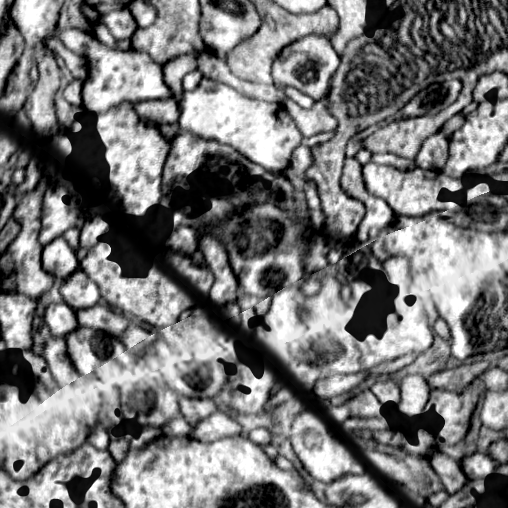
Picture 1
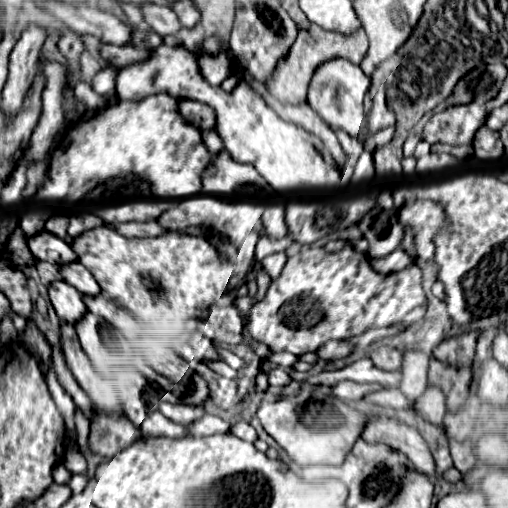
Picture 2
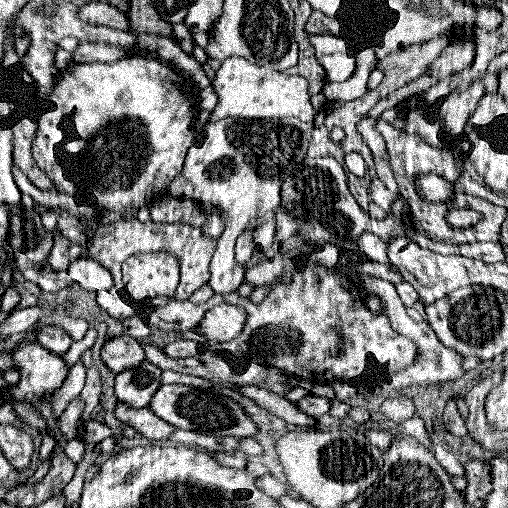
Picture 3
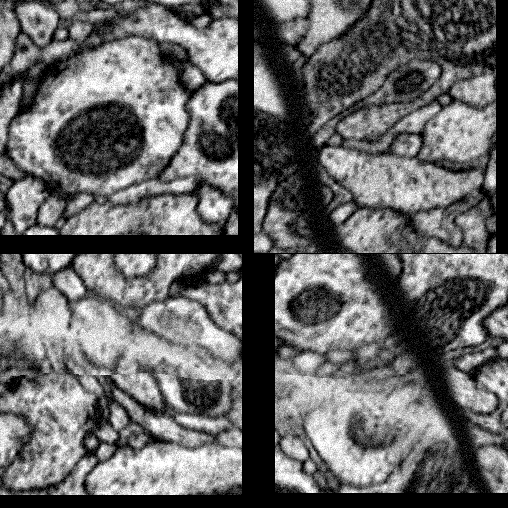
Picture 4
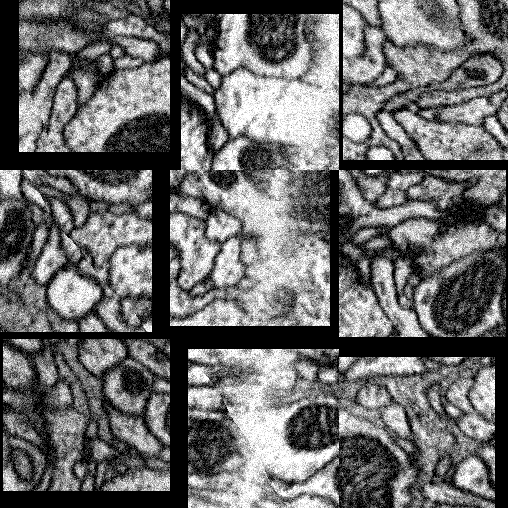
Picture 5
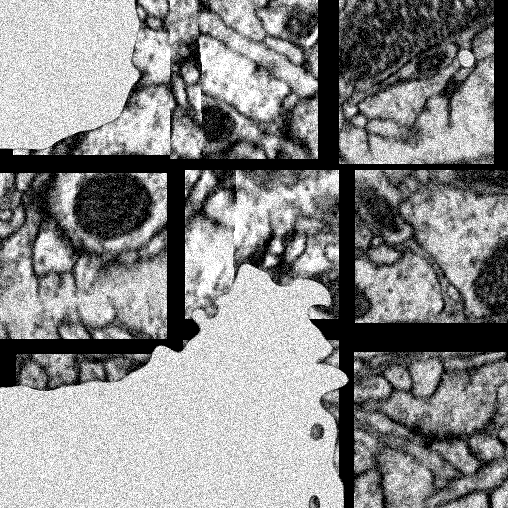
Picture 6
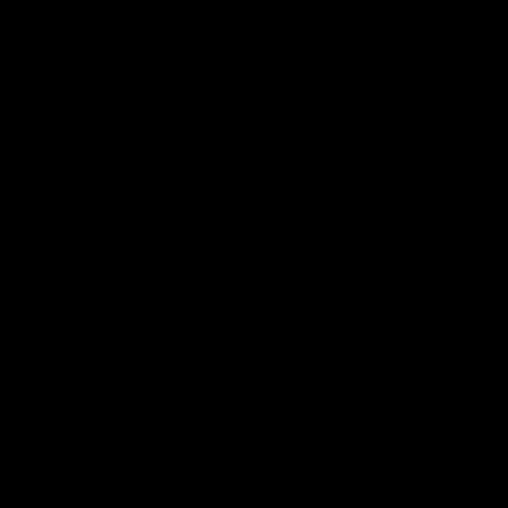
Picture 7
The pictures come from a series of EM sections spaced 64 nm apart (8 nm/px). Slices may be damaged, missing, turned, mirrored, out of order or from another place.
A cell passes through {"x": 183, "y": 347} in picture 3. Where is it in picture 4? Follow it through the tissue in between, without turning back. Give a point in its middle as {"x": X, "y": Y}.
{"x": 182, "y": 321}

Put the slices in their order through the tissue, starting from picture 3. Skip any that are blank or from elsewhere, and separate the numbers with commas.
3, 5, 4, 2, 1, 6

